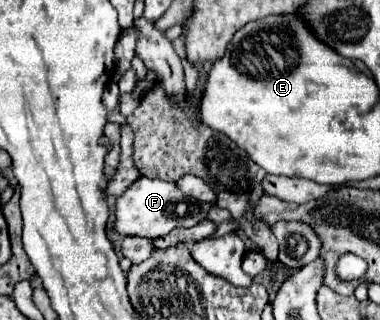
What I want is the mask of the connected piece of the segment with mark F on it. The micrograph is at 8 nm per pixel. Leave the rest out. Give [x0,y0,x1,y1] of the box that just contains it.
[114,176,210,240]

